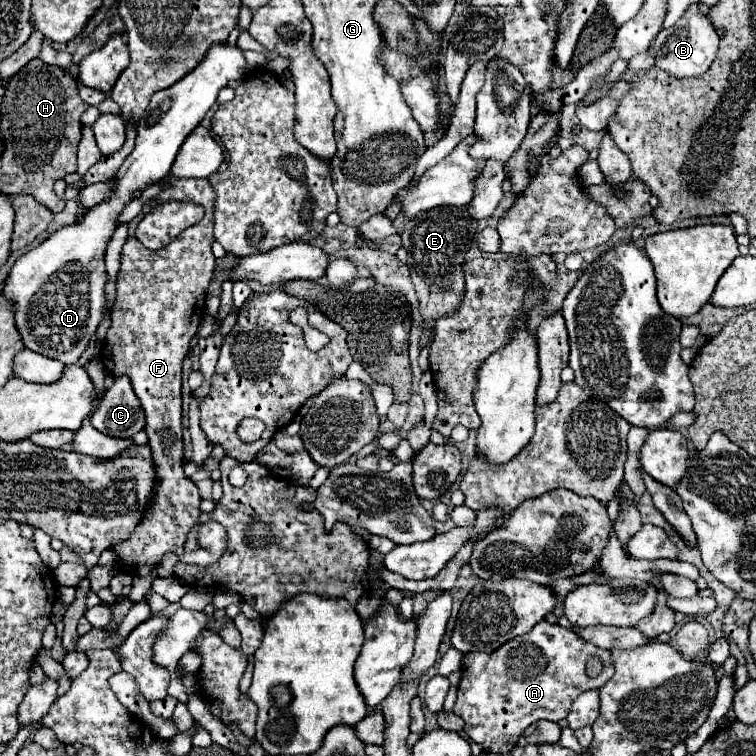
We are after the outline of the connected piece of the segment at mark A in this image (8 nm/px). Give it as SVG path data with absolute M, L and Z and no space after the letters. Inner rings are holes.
M540 621L530 633L504 643L498 651L490 655L466 653L460 673L462 673L462 679L458 685L458 699L454 705L454 713L464 719L466 735L472 741L476 741L486 753L510 753L528 725L540 719L548 719L548 721L564 719L572 707L572 701L582 691L598 689L606 681L610 681L610 677L614 675L614 659L608 649L598 649L596 645L576 637L576 633L572 633L570 629L560 627L558 623L552 625L548 621ZM590 655L602 657L604 671L600 673L600 679L590 679L586 675L586 661Z

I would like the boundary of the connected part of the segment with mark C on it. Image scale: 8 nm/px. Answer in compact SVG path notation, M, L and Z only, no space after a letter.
M126 375L116 377L114 385L106 389L100 407L90 415L90 423L100 433L120 439L130 439L134 433L144 429L144 409Z

